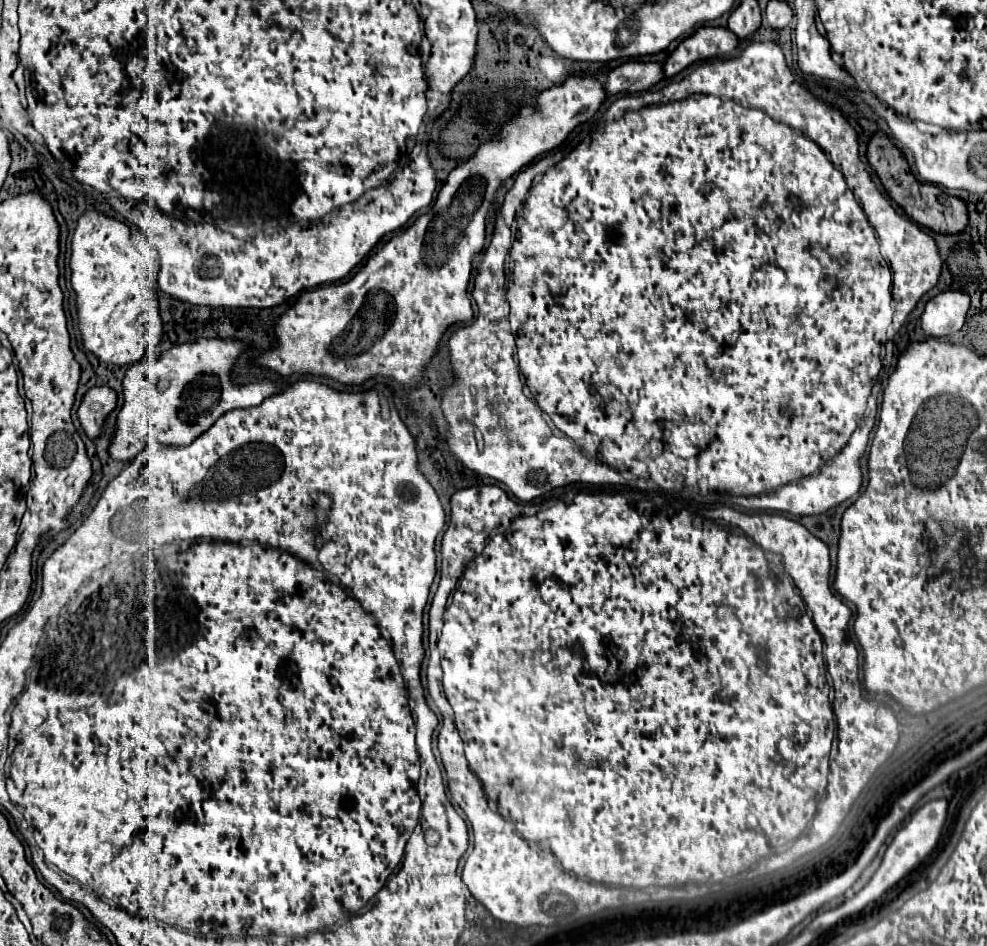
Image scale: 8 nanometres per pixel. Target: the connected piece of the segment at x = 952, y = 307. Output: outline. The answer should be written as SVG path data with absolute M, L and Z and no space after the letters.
M943 291L927 301L921 315L921 329L927 337L945 339L955 335L963 323L969 309L969 295L959 291Z

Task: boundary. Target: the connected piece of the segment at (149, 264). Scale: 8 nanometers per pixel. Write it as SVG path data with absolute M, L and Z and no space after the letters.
M95 211L79 219L71 251L71 285L77 293L83 345L103 363L137 363L147 347L159 345L163 335L157 303L157 253L145 251L141 255L131 245L129 227L125 223Z

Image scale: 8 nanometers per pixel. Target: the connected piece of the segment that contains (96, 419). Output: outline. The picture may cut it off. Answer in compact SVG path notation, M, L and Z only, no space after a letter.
M93 387L83 395L79 405L79 423L85 433L95 439L101 431L105 417L117 407L117 393L111 387Z

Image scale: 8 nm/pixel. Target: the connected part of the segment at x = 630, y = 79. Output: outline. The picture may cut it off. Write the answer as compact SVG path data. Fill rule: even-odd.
M623 63L615 67L603 87L607 95L619 95L619 93L641 93L651 89L655 83L663 79L663 71L659 63Z

